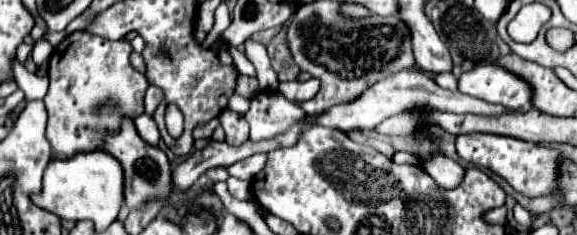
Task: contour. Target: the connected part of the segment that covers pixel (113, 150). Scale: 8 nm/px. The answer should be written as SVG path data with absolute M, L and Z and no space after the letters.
M123 117L121 127L115 133L109 133L105 137L105 143L101 147L105 153L113 155L125 173L125 181L123 181L123 201L129 209L137 209L141 203L149 201L149 199L157 199L157 197L169 197L171 195L171 163L165 155L163 149L159 147L151 147L147 145L137 129L131 117Z

